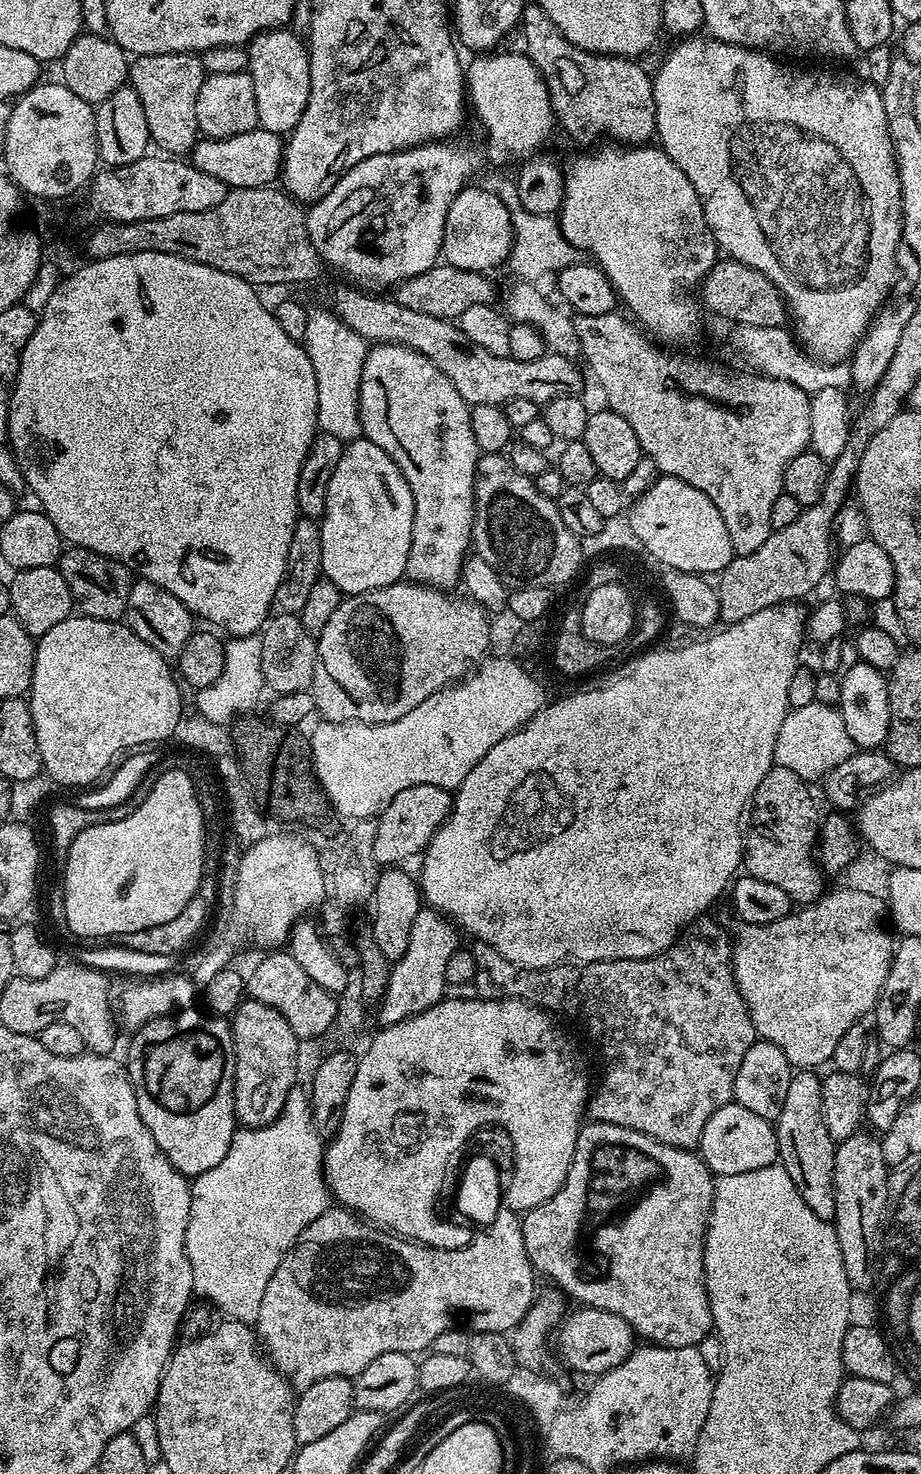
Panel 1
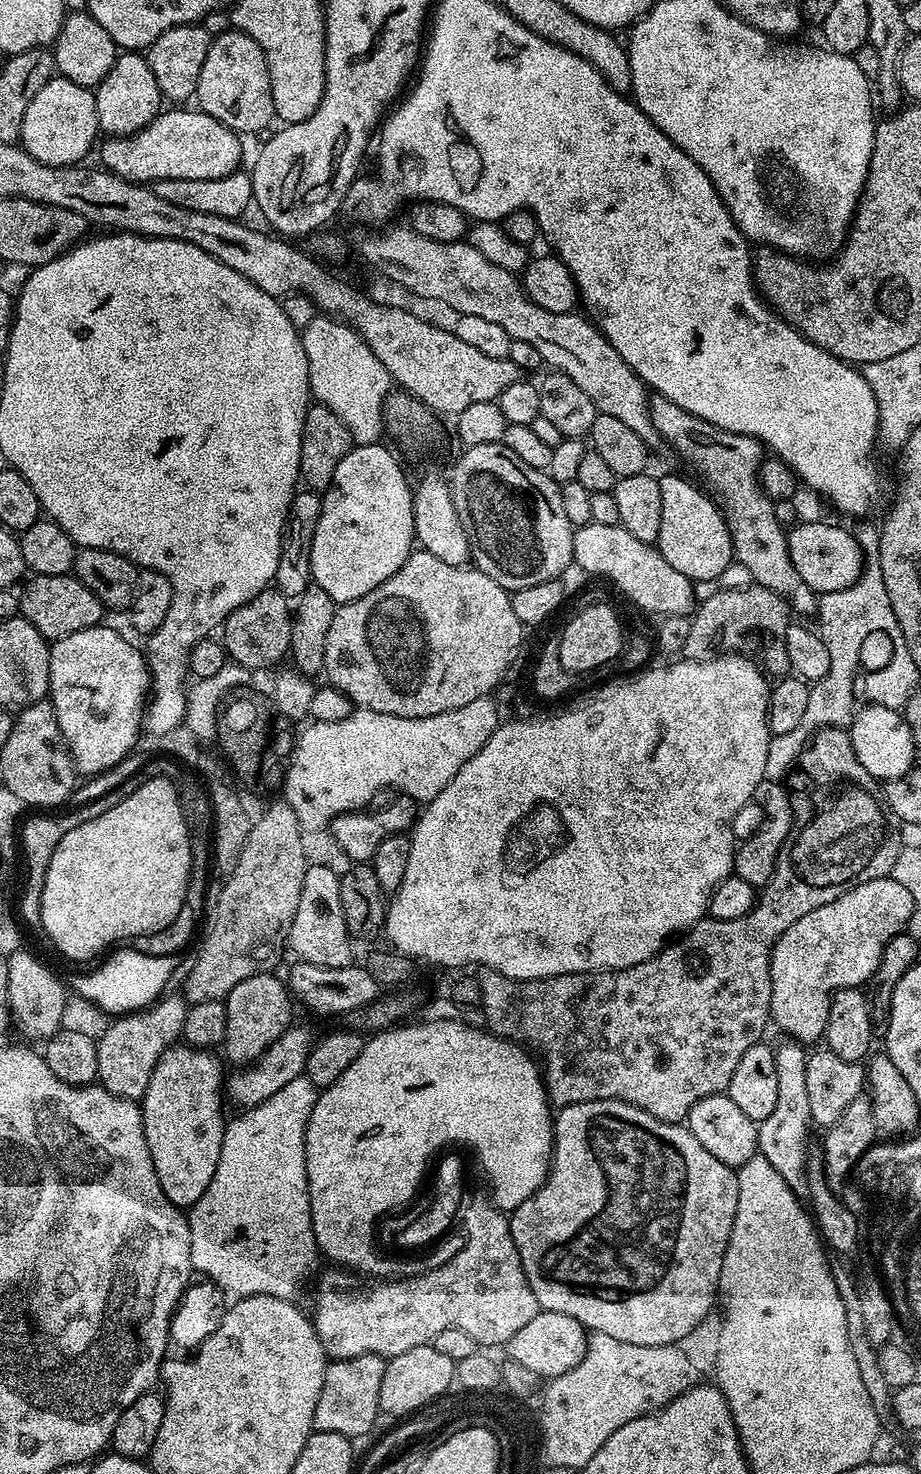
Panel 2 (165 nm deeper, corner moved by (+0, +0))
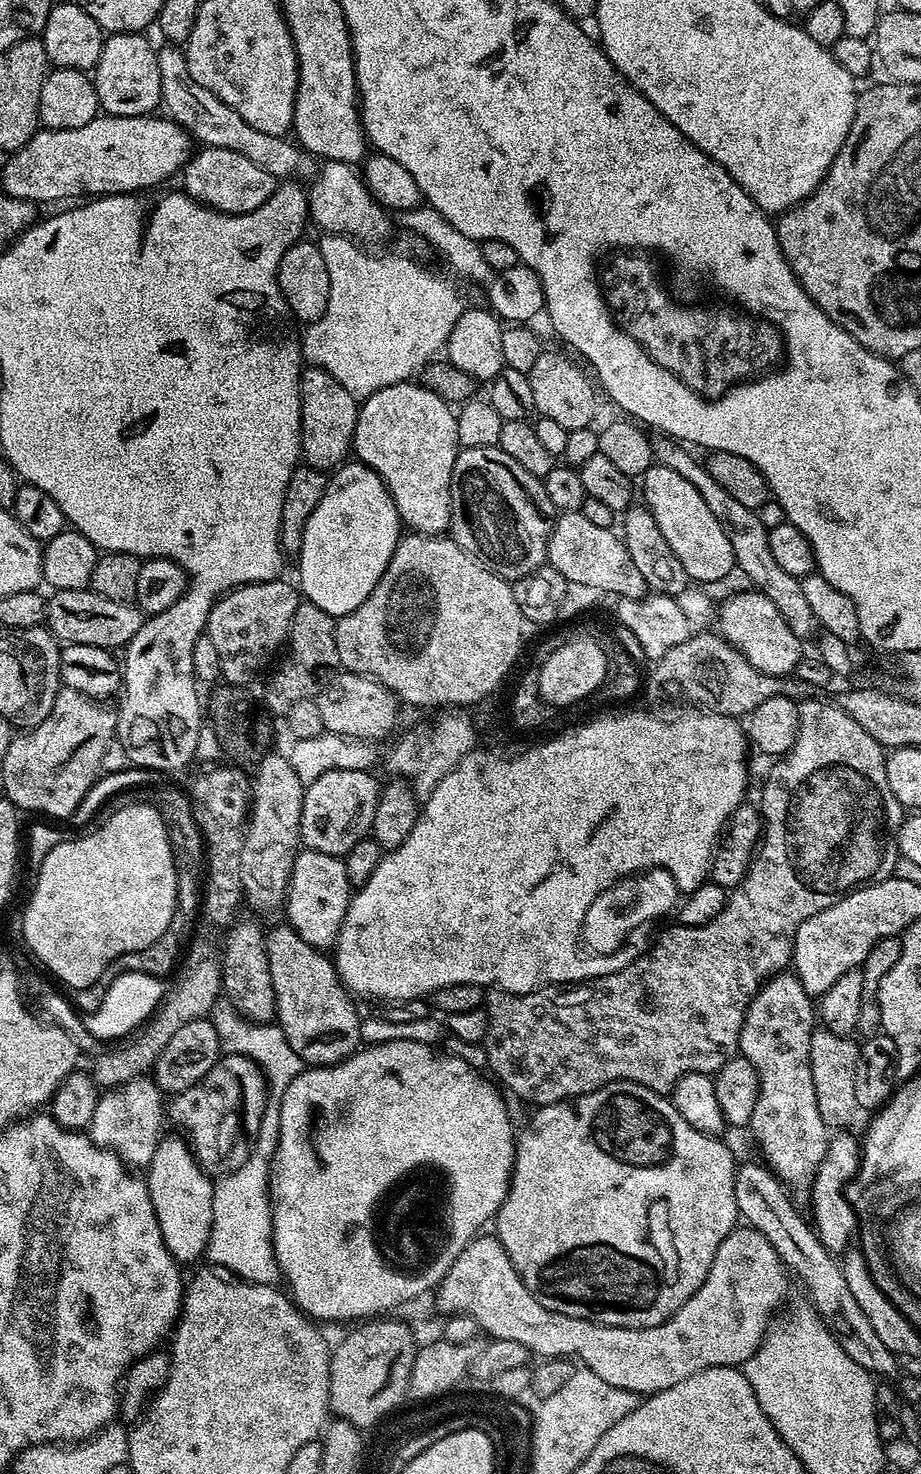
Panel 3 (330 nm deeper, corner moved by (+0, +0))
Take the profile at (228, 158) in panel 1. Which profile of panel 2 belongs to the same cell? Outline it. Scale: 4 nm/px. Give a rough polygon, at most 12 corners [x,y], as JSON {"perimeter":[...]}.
{"perimeter":[[188,106],[103,141],[99,163],[145,186],[226,178],[241,137]]}

